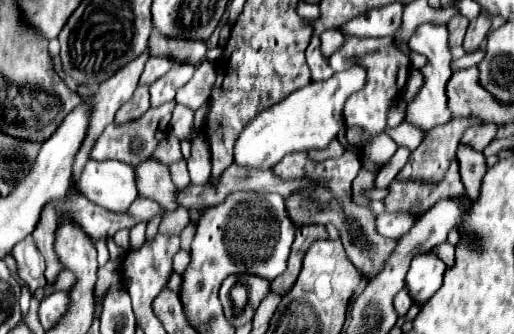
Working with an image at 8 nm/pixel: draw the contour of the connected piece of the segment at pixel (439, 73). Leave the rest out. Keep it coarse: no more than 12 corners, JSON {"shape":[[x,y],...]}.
{"shape":[[422,23],[410,49],[428,57],[424,85],[406,107],[422,129],[446,125],[452,77],[448,29]]}

